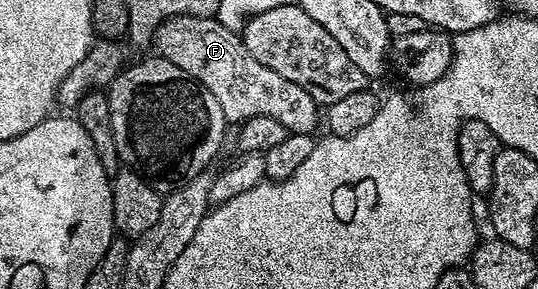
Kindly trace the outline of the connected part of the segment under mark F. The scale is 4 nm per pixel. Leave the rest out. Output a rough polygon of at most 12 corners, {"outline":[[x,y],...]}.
{"outline":[[217,16],[170,17],[153,45],[221,103],[314,134],[305,87],[249,55]]}

